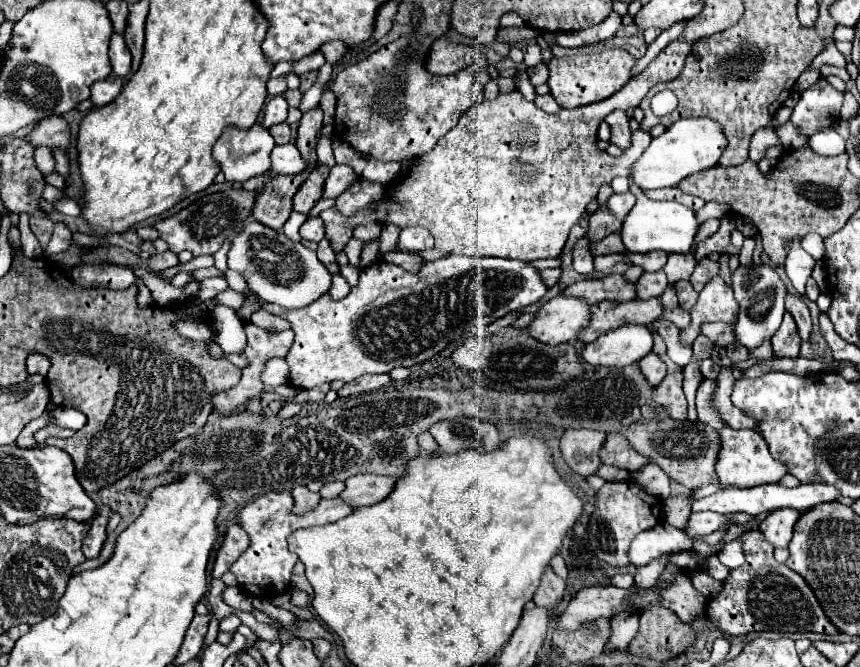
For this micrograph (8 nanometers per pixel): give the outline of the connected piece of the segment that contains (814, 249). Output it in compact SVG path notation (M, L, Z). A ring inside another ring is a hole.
M806 234L804 238L802 238L802 248L814 258L814 260L822 260L822 256L824 256L824 242L822 242L822 236L818 236L818 234Z

